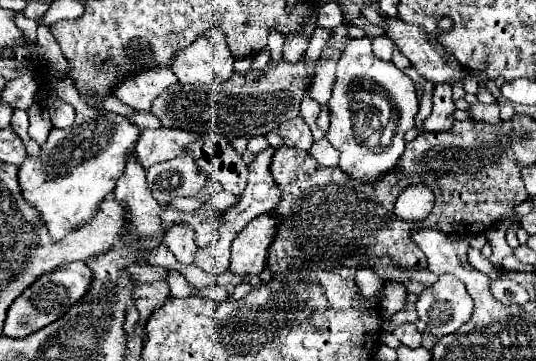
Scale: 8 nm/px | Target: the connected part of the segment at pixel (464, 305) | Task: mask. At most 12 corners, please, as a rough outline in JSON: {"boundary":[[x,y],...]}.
{"boundary":[[440,275],[418,295],[426,329],[444,337],[470,319],[462,281]]}

